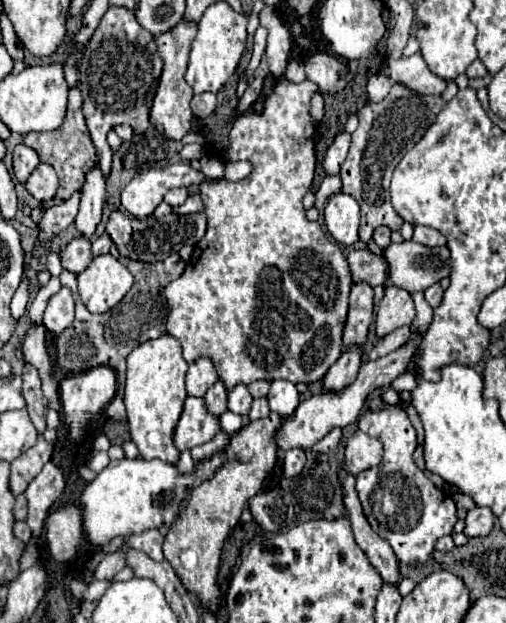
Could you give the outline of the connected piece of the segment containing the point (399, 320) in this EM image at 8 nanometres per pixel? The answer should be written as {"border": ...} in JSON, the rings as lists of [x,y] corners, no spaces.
{"border":[[[388,286],[376,312],[376,338],[382,340],[386,334],[394,332],[396,328],[410,326],[414,316],[416,310],[410,292],[396,286]]]}

